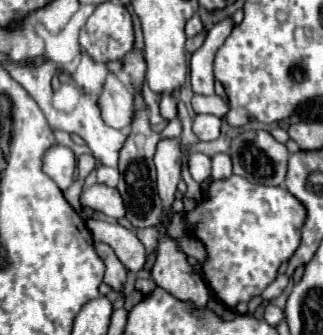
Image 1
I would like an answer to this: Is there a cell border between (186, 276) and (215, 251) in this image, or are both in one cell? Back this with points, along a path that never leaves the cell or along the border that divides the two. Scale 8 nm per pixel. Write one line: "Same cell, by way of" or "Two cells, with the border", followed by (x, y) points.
Two cells, with the border (199, 271), (203, 276), (203, 280), (205, 280), (205, 282), (207, 283), (207, 286), (209, 286), (209, 290), (211, 290), (212, 297)

